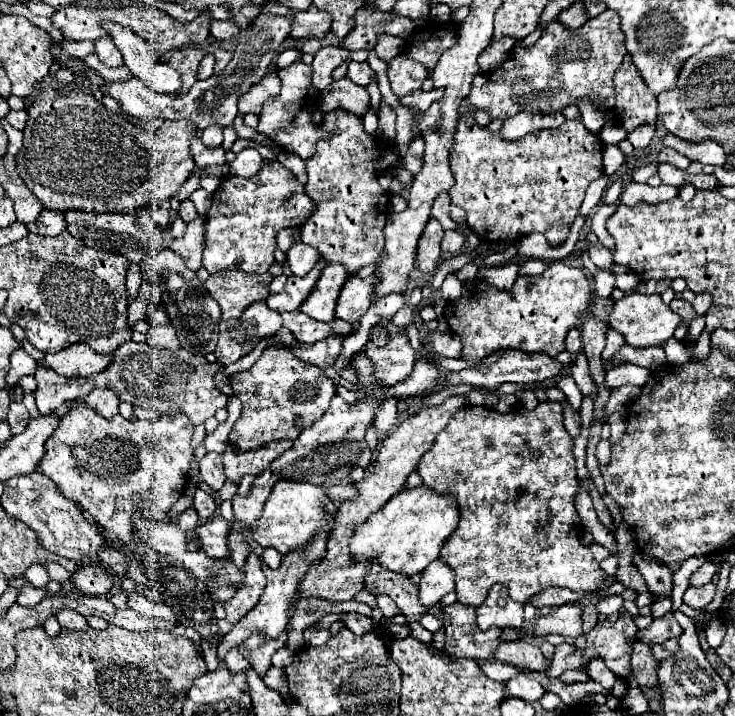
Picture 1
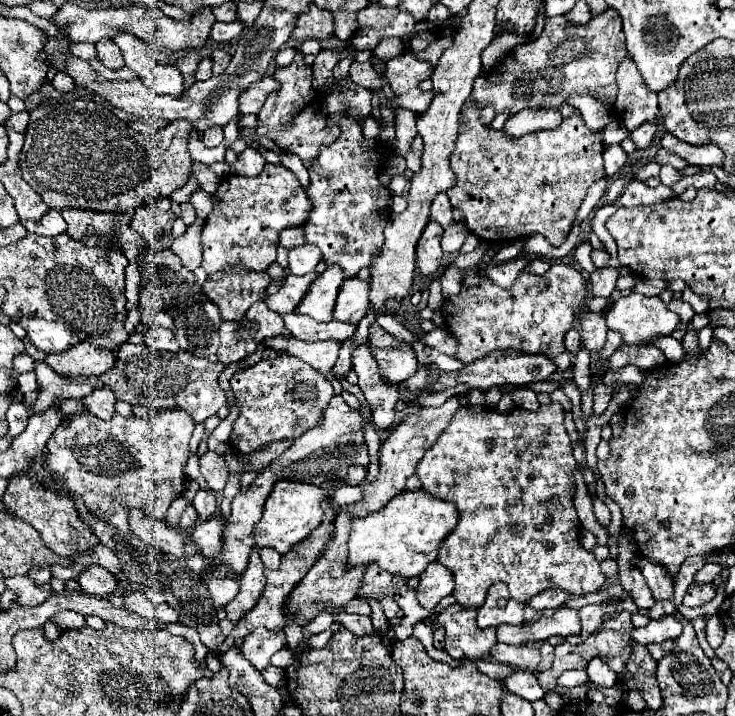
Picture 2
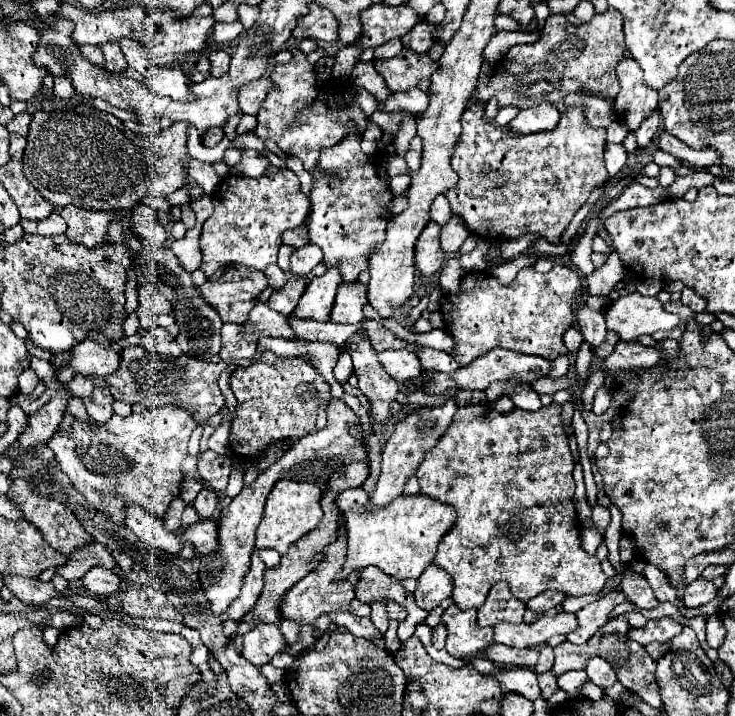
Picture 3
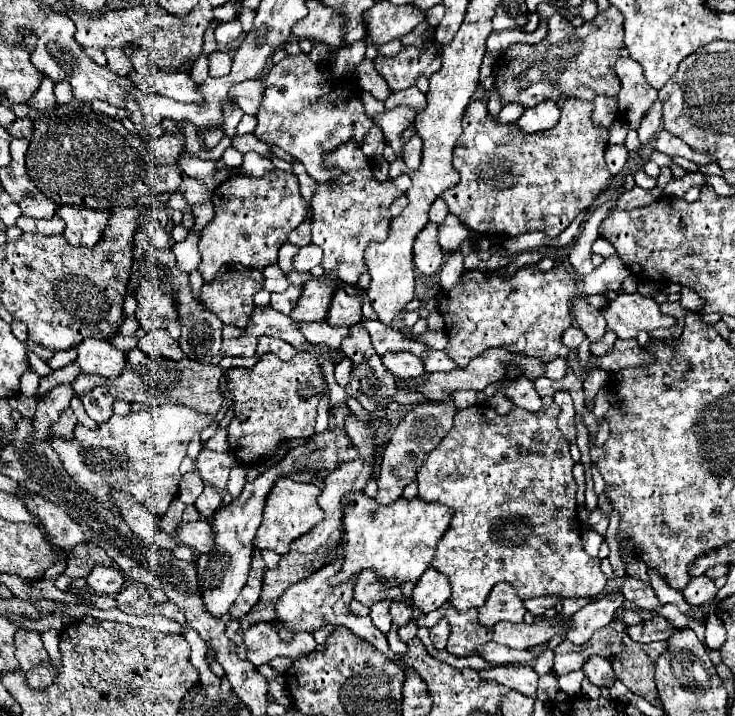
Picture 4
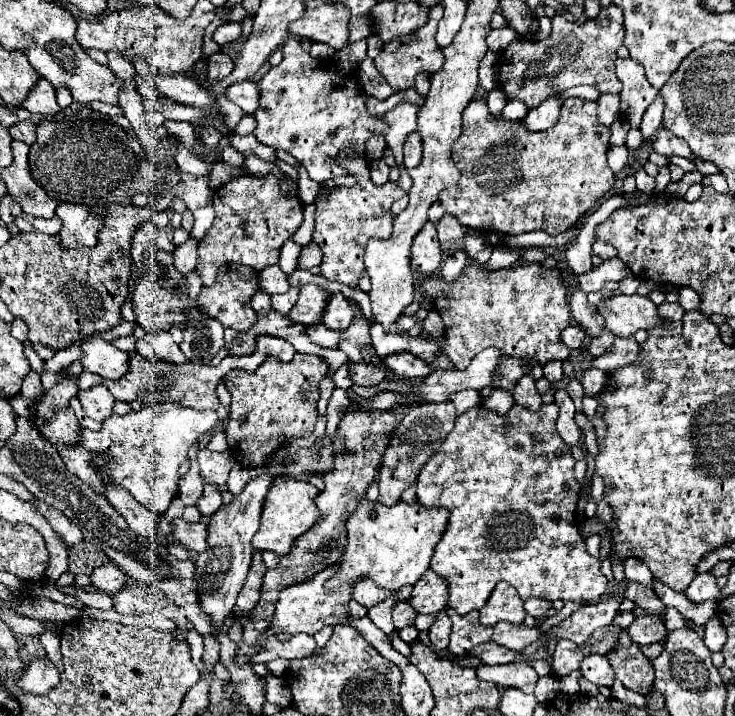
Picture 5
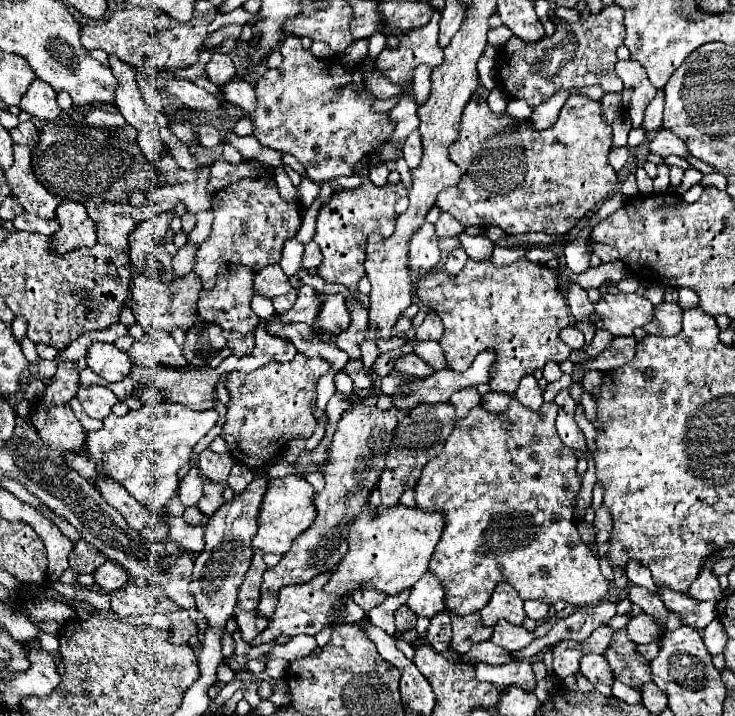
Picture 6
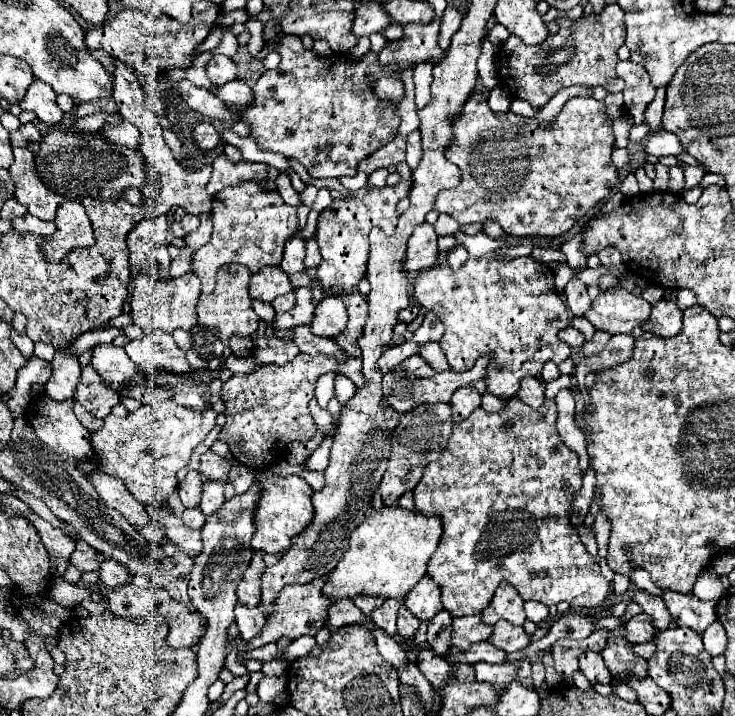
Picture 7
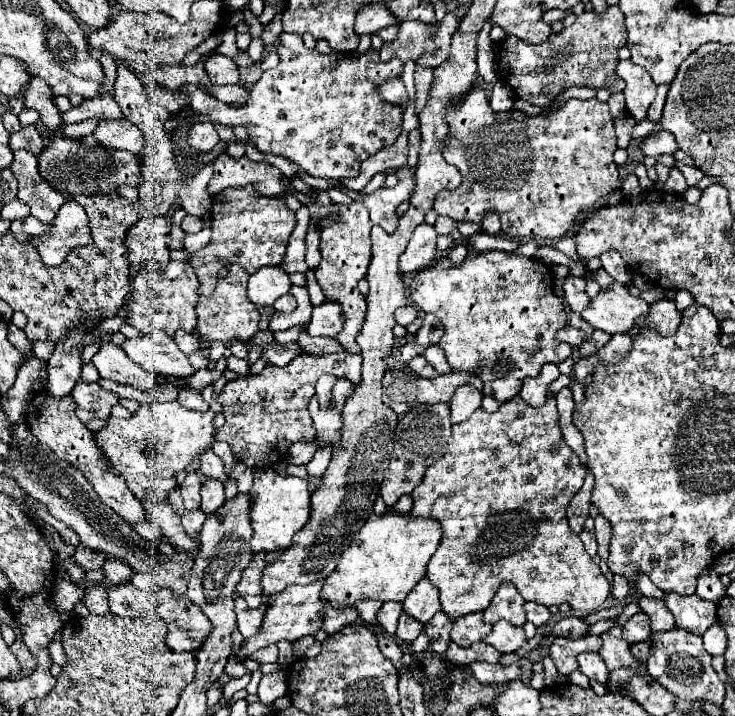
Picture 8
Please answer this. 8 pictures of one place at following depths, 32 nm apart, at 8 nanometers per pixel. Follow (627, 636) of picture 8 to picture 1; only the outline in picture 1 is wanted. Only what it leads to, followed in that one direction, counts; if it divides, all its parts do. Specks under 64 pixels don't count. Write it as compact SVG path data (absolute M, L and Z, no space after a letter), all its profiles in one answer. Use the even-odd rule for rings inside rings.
M672 614L656 618L648 628L638 630L638 640L644 644L662 644L668 638L678 638L682 634L680 624L674 620Z

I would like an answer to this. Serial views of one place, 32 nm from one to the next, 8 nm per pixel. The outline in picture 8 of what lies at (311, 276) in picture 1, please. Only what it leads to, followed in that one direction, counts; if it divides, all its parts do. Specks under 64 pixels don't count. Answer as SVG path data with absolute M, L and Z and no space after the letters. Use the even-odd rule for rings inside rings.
M284 294L274 302L276 312L292 312L292 308L296 308L296 298L292 294Z

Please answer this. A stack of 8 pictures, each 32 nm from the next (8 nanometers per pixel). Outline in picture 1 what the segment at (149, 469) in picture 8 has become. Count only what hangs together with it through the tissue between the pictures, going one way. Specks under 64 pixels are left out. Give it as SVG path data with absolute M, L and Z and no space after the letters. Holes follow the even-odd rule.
M72 400L70 410L60 416L60 424L54 434L46 440L44 456L38 468L60 488L62 496L76 502L86 518L92 518L98 526L102 526L102 534L108 544L122 542L122 546L146 542L136 536L136 528L132 516L138 512L146 520L162 522L170 518L172 504L182 496L184 486L188 482L188 468L194 454L190 446L192 440L192 424L184 414L164 414L156 422L148 420L126 420L120 414L106 420L96 414L84 400Z

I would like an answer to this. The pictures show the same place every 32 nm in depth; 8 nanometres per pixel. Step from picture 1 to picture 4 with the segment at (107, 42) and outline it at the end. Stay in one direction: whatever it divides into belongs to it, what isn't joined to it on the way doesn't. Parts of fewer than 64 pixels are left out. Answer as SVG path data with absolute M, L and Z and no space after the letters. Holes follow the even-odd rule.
M104 48L104 54L106 54L106 60L108 60L108 68L112 72L116 72L118 76L128 76L132 66L130 66L130 60L124 58L122 48Z

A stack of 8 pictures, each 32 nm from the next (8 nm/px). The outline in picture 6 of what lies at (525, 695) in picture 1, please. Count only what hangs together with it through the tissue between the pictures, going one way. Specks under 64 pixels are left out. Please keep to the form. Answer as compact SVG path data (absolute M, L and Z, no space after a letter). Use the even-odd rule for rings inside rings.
M512 660L502 666L488 666L488 664L478 664L476 666L476 678L486 680L496 686L520 686L526 692L534 692L536 678L534 670L530 666L530 660Z

